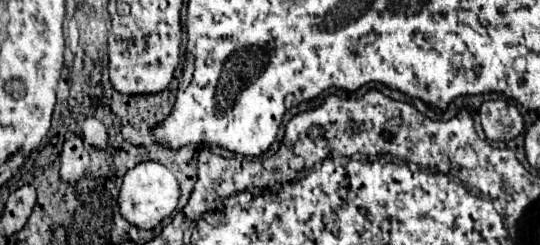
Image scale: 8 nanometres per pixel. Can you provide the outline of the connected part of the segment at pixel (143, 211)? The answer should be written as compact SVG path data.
M140 163L134 169L130 169L124 175L124 183L120 187L120 213L124 219L128 219L134 227L138 229L154 229L166 215L170 215L176 205L178 205L178 197L180 197L180 187L176 183L176 177L172 175L172 171L164 169L164 165L160 163Z

